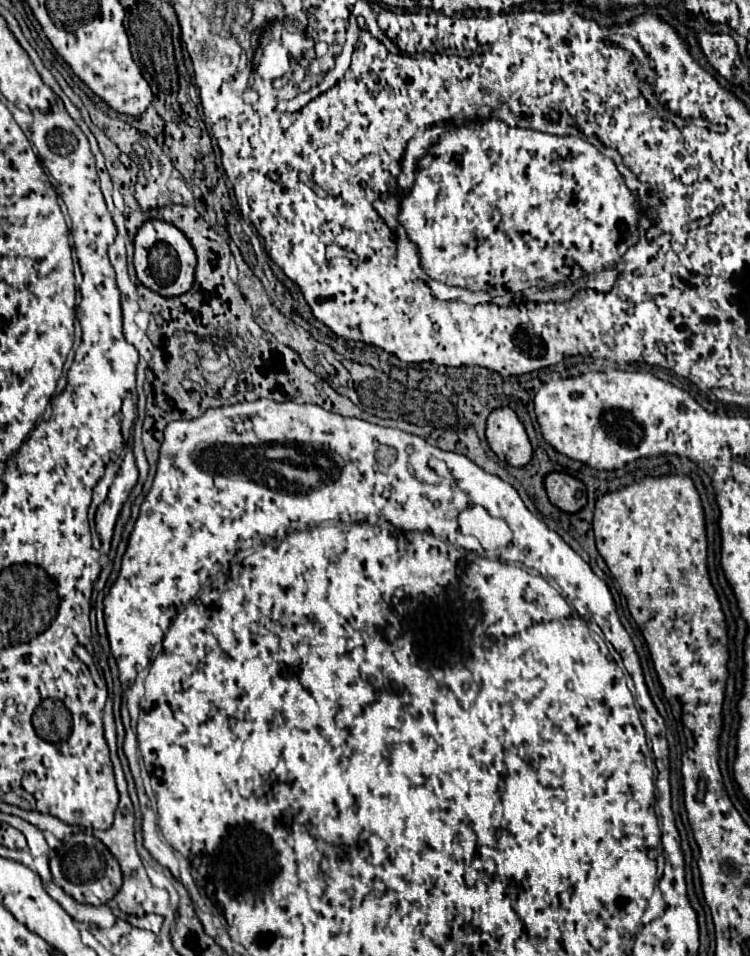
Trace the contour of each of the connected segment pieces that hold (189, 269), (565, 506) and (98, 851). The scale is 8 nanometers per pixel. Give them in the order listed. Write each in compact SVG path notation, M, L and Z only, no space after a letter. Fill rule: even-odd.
M147 220L135 236L135 270L143 286L163 298L175 298L191 290L195 280L195 250L189 240L173 224L163 220Z
M551 472L545 478L545 488L549 494L549 500L563 512L579 512L587 504L587 490L581 480L561 474L561 472Z
M85 832L73 834L63 842L59 850L51 850L49 868L53 874L53 882L81 904L93 904L93 906L105 904L121 888L119 862L113 858L109 848L99 838Z

